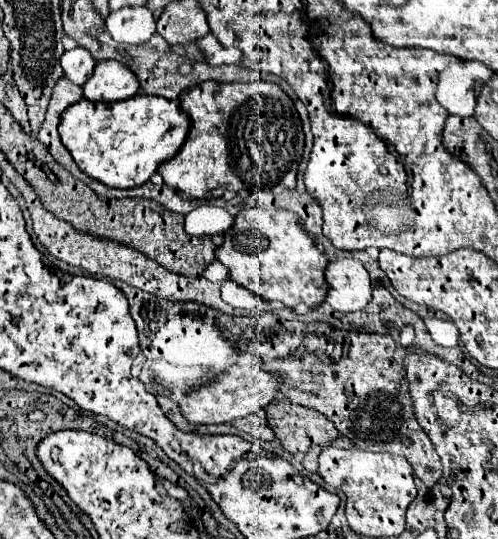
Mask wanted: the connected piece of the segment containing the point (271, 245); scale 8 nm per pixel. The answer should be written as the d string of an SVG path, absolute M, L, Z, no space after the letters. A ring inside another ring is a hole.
M261 206L241 210L235 216L231 230L227 230L227 234L223 234L223 244L217 248L217 260L221 260L221 264L227 266L229 276L237 284L249 288L251 292L255 292L257 296L261 296L269 302L281 302L283 306L289 306L289 308L299 306L299 304L317 306L327 296L327 280L325 280L327 258L317 248L313 238L301 228L299 216L291 210L261 208Z

